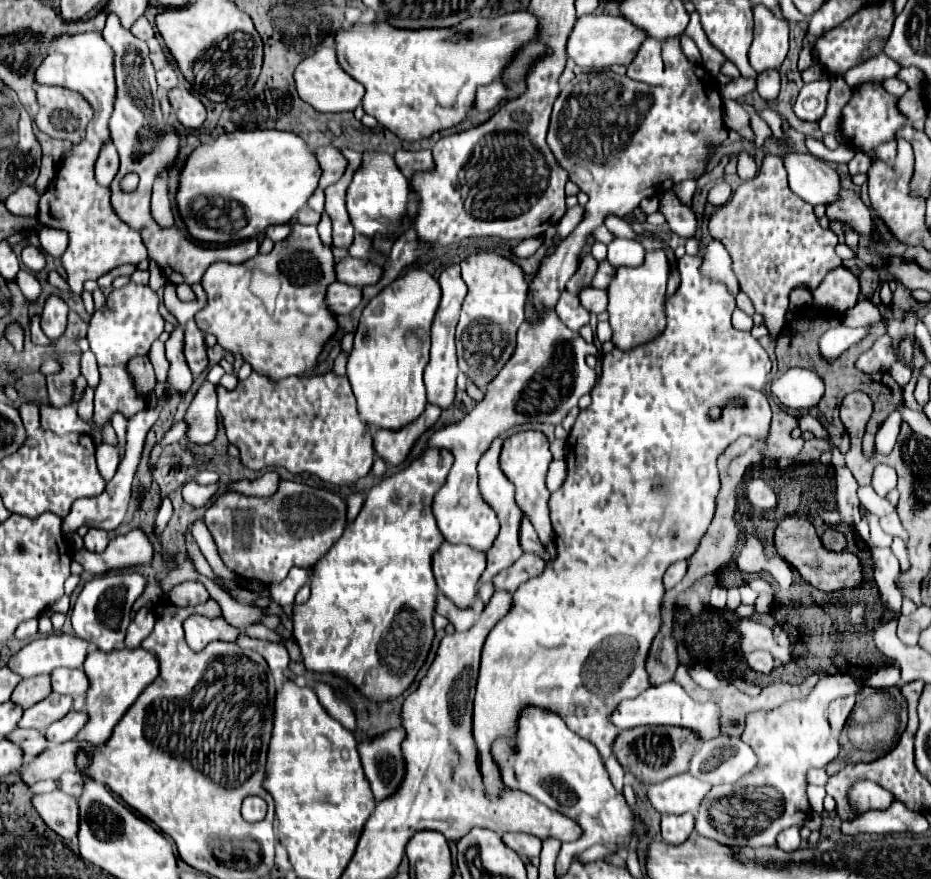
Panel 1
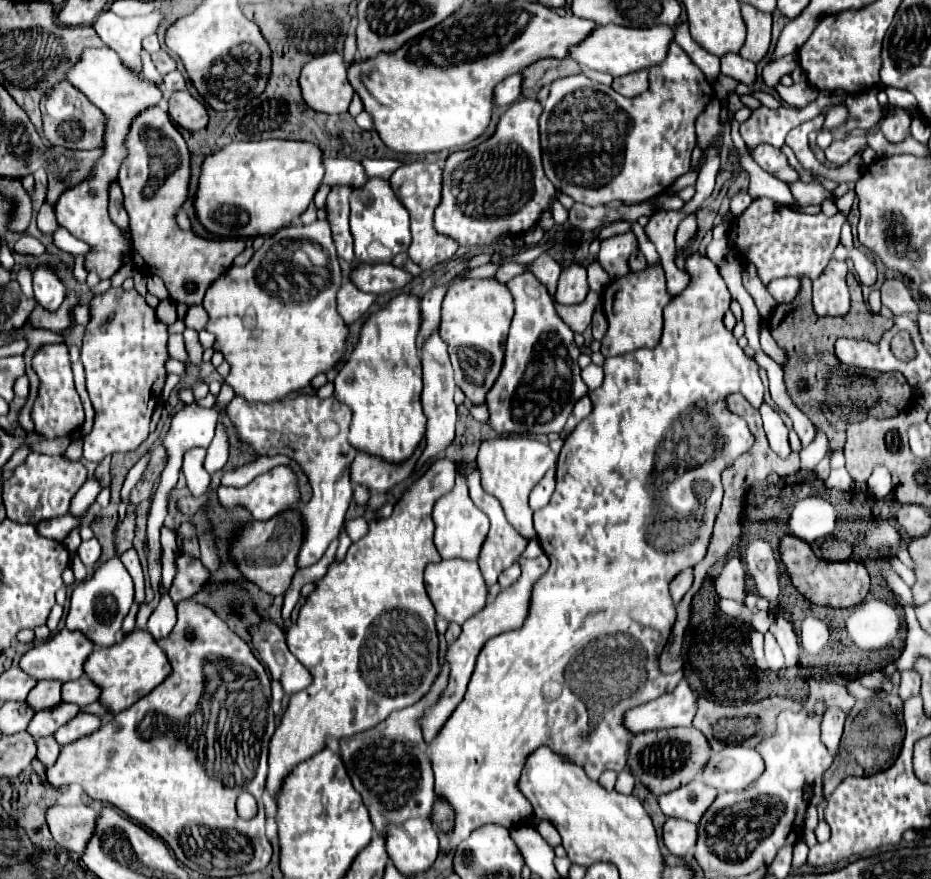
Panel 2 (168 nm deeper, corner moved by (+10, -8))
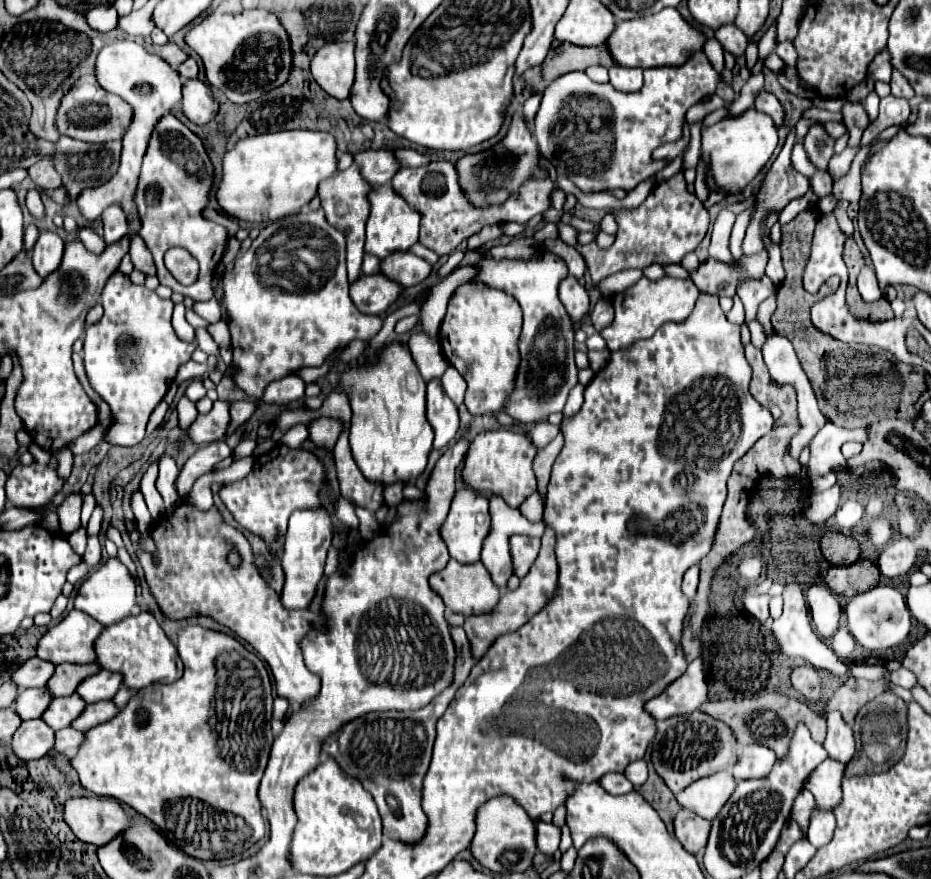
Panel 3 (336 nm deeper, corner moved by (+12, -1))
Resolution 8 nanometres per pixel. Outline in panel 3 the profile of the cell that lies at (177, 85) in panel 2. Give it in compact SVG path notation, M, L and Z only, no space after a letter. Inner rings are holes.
M187 59L185 63L181 63L181 65L177 67L177 73L179 73L183 79L191 79L191 77L197 77L197 73L199 73L197 61L195 61L195 59Z

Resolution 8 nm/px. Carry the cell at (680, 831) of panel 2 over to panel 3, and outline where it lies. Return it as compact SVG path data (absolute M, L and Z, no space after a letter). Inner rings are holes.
M681 809L673 821L675 837L689 853L699 853L707 845L709 827L711 827L711 823L707 819L699 817L687 809Z

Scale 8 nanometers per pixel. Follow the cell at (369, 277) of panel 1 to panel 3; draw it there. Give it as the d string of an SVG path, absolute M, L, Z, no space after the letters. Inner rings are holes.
M393 253L381 261L381 273L401 287L411 287L431 273L431 265L413 253Z

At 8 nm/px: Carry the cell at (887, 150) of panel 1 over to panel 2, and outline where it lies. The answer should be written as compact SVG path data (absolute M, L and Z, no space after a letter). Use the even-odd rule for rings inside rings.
M851 134L851 136L845 138L845 140L835 140L835 142L825 150L825 156L827 156L829 162L841 166L841 164L845 164L855 152L859 152L859 150L863 150L863 148L867 148L865 136L861 136L861 134Z

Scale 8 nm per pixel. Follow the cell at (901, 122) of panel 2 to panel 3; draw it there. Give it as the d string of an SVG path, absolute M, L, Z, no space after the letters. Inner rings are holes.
M893 71L893 79L891 79L891 95L893 95L893 97L903 97L903 99L911 99L911 97L915 95L913 89L909 87L907 79L905 79L901 73L897 73L897 71Z

